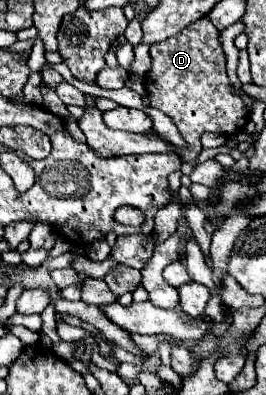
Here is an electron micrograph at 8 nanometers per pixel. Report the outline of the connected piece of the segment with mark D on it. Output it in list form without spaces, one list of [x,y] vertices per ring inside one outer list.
[[[201,17],[181,33],[151,47],[153,65],[145,75],[149,107],[157,107],[171,117],[181,137],[187,142],[185,149],[175,147],[176,153],[183,161],[194,166],[202,150],[199,137],[205,131],[233,135],[247,123],[247,109],[243,101],[233,93],[229,77],[225,73],[225,53],[219,35],[219,29],[215,29],[207,17]]]

